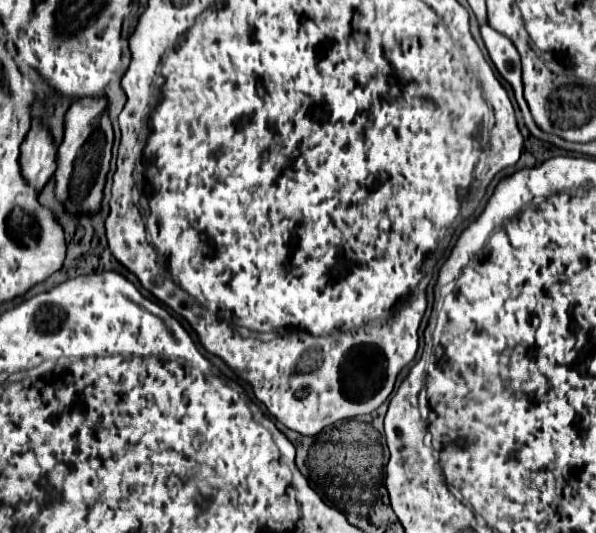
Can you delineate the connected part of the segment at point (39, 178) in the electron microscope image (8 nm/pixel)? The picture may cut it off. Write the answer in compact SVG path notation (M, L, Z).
M32 121L26 141L22 143L20 169L34 193L40 193L56 171L56 149L52 145L52 137L48 137L48 133L44 133L36 121Z

